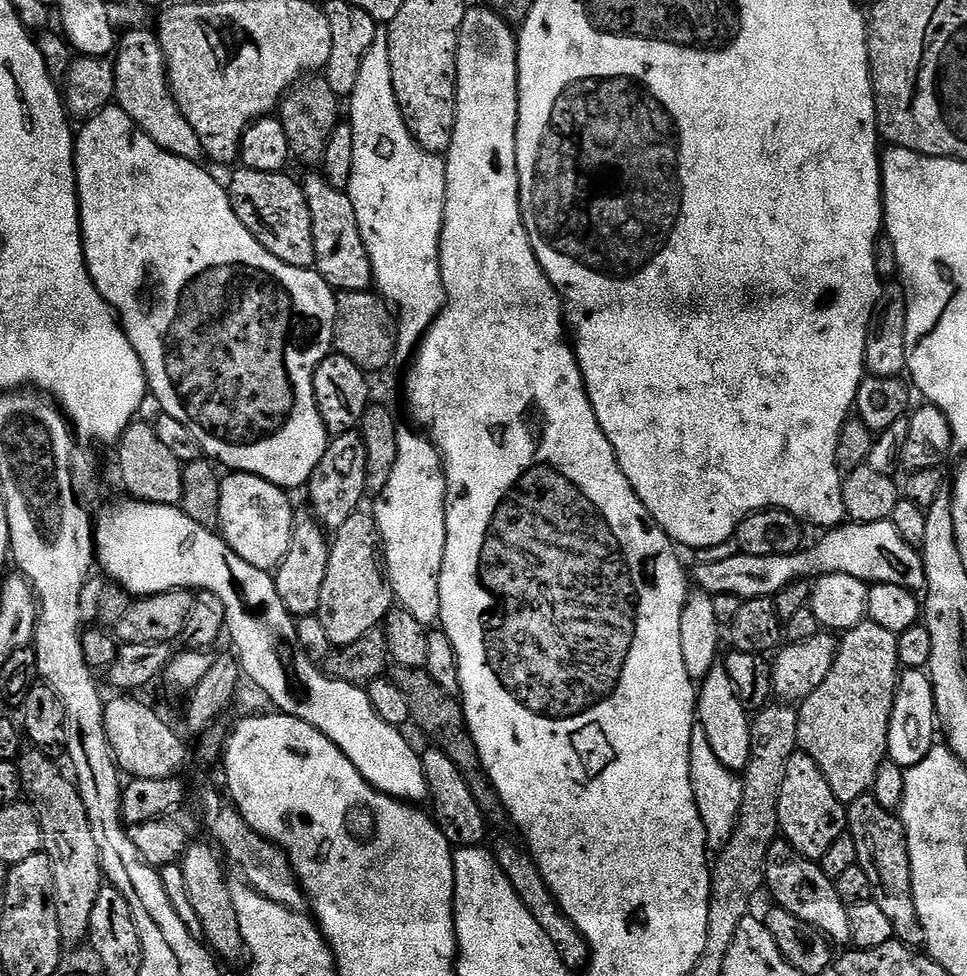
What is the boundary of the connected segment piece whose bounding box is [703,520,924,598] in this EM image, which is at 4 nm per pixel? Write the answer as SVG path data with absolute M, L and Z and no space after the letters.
M891 520L869 524L845 522L827 529L821 536L824 537L813 548L805 547L799 552L791 552L788 556L737 554L729 560L709 564L703 569L704 580L709 584L709 589L731 590L734 595L741 598L775 598L783 588L790 586L795 580L811 581L813 578L829 576L835 572L850 574L869 586L893 584L909 590L924 588L924 563L920 553L906 542L902 542L902 534L894 530Z

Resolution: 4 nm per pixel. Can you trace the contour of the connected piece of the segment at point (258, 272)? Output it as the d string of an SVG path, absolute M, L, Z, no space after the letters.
M109 106L101 110L96 116L83 121L84 128L75 133L74 143L76 145L76 196L80 199L80 236L84 240L84 261L88 267L90 278L94 282L94 286L98 286L98 290L102 294L102 298L106 298L106 302L114 309L120 327L124 329L126 338L130 342L130 346L134 346L134 350L138 354L138 358L144 367L144 373L148 379L148 386L151 395L158 398L158 402L162 406L165 416L170 418L178 418L178 422L182 422L182 426L186 426L186 430L190 430L190 434L194 434L194 438L198 438L201 453L207 459L215 462L217 465L225 464L228 470L232 472L249 472L258 478L262 478L266 482L270 482L274 486L285 490L293 490L292 488L303 489L307 485L308 479L314 474L314 470L318 466L318 462L322 462L322 454L326 454L330 443L330 437L326 426L322 422L322 414L318 414L318 402L314 398L314 374L327 356L333 355L332 339L334 338L334 318L336 317L336 297L337 293L320 277L319 272L311 268L299 268L298 266L290 266L286 262L282 262L278 258L274 258L274 254L270 254L270 250L262 247L254 238L254 234L250 234L250 230L246 230L246 226L242 226L242 222L238 222L238 214L234 214L234 210L230 206L230 198L228 197L228 189L223 183L219 184L206 169L197 161L187 160L186 158L178 158L174 154L170 154L166 150L162 150L158 146L158 142L154 142L136 125L130 118L130 114L126 114L115 106Z

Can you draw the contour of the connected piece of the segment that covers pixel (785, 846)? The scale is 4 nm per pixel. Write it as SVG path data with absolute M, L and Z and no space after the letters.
M783 838L773 841L766 854L764 884L766 892L768 890L776 899L773 900L775 907L794 914L794 918L802 918L802 922L817 928L833 945L851 945L848 905L842 902L835 883L820 869L817 861L793 852L792 845Z

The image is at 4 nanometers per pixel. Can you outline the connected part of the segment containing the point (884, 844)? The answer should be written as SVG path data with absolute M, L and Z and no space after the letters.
M871 794L859 796L854 803L847 805L847 810L846 832L854 838L854 847L858 850L857 864L866 870L866 878L870 878L872 901L885 912L895 939L909 946L923 945L922 922L918 922L918 910L914 910L908 829L895 811L881 806Z

